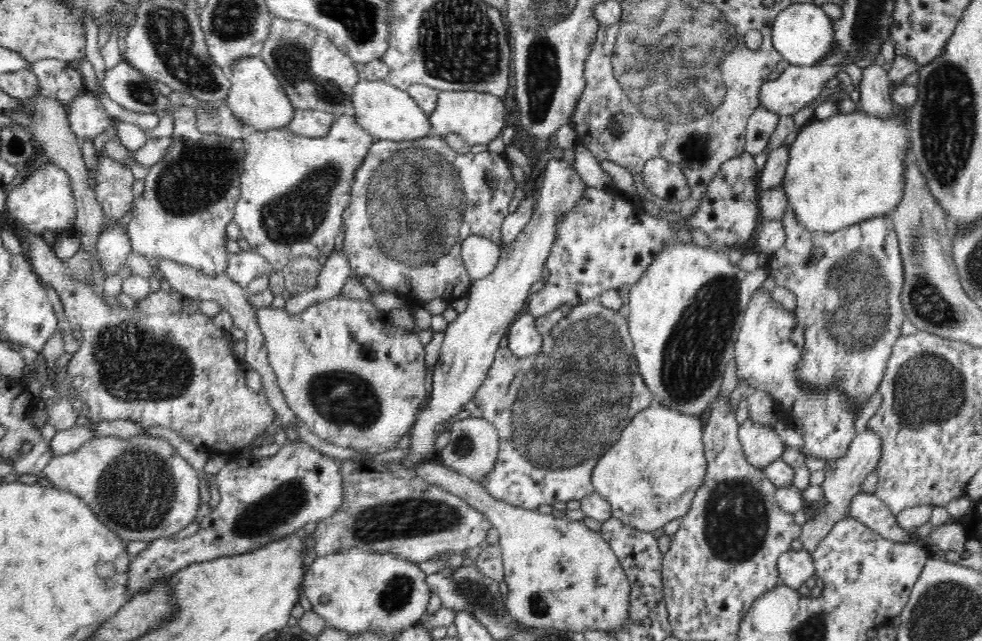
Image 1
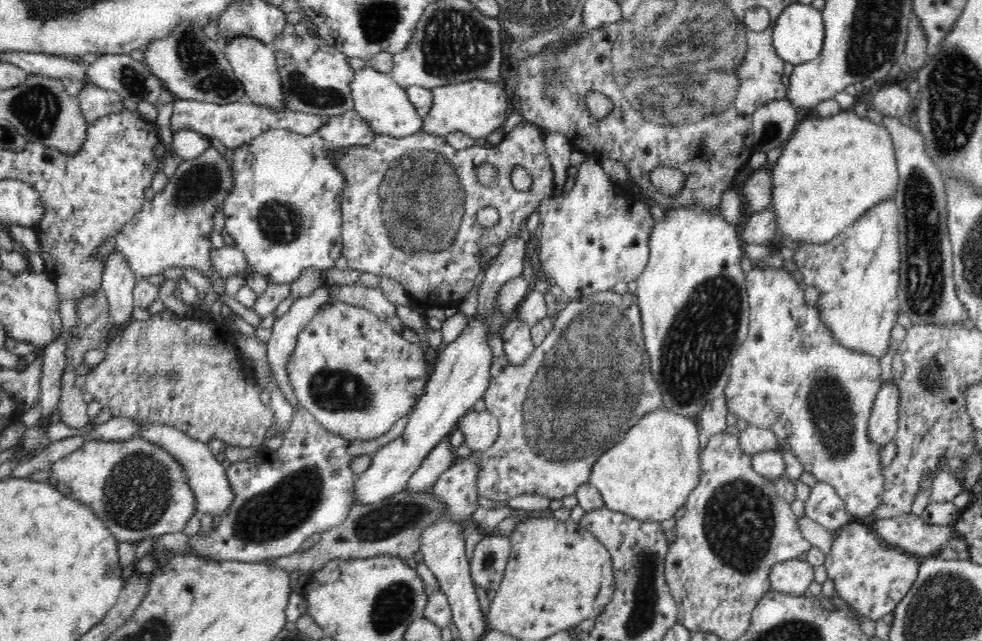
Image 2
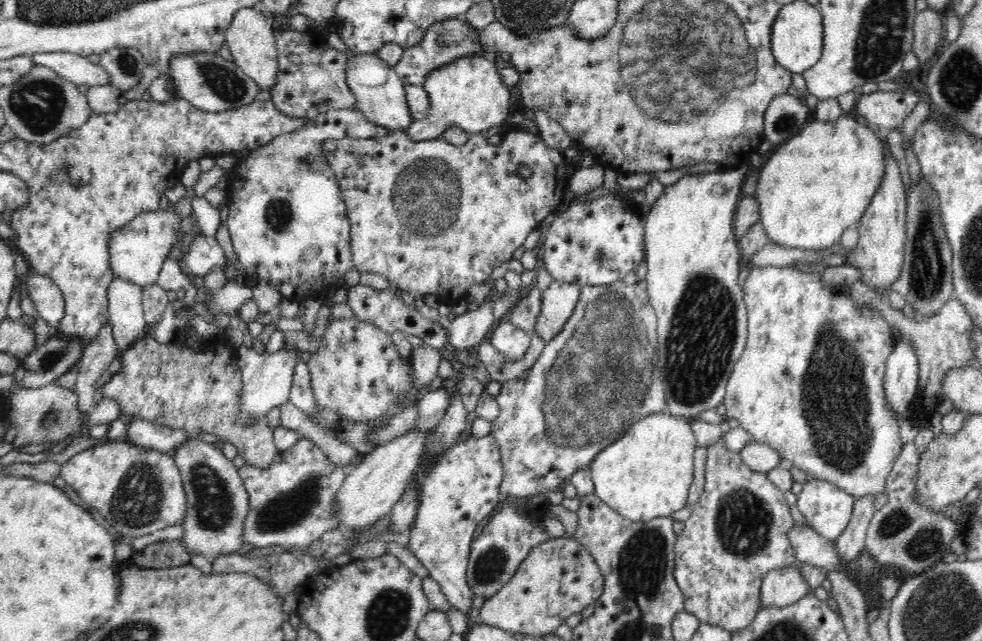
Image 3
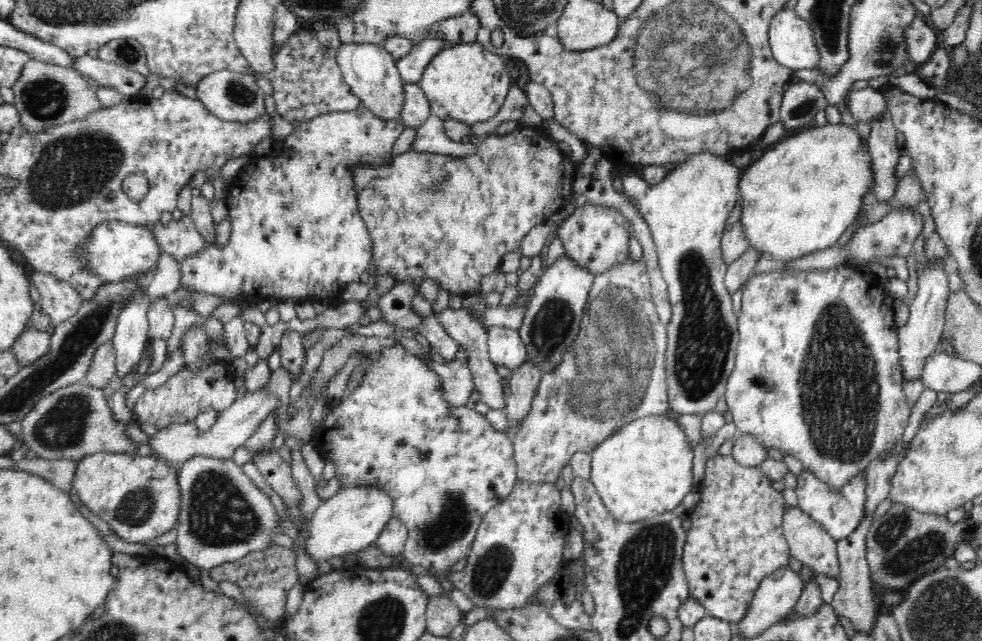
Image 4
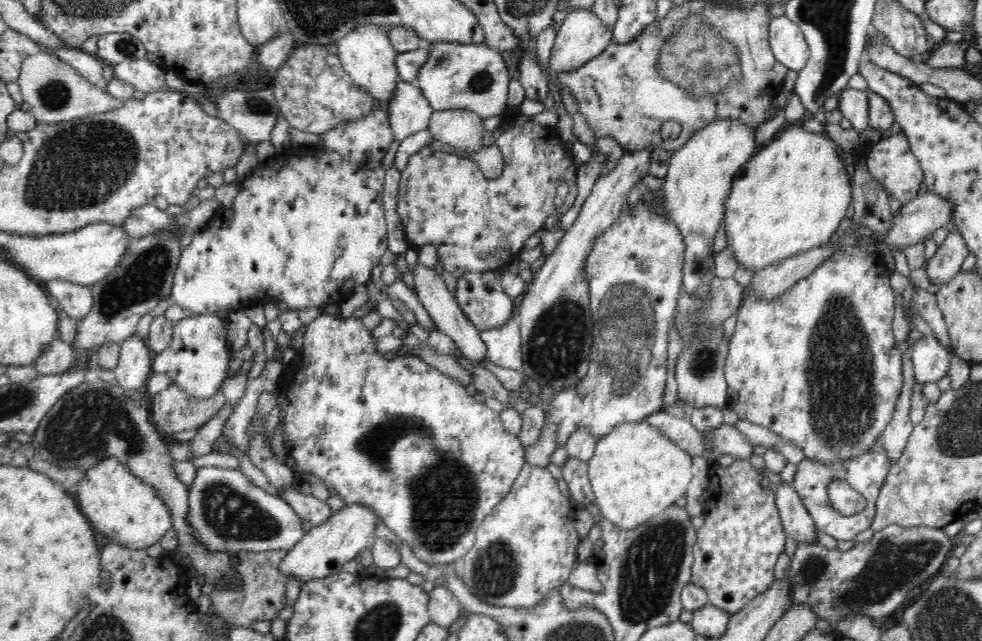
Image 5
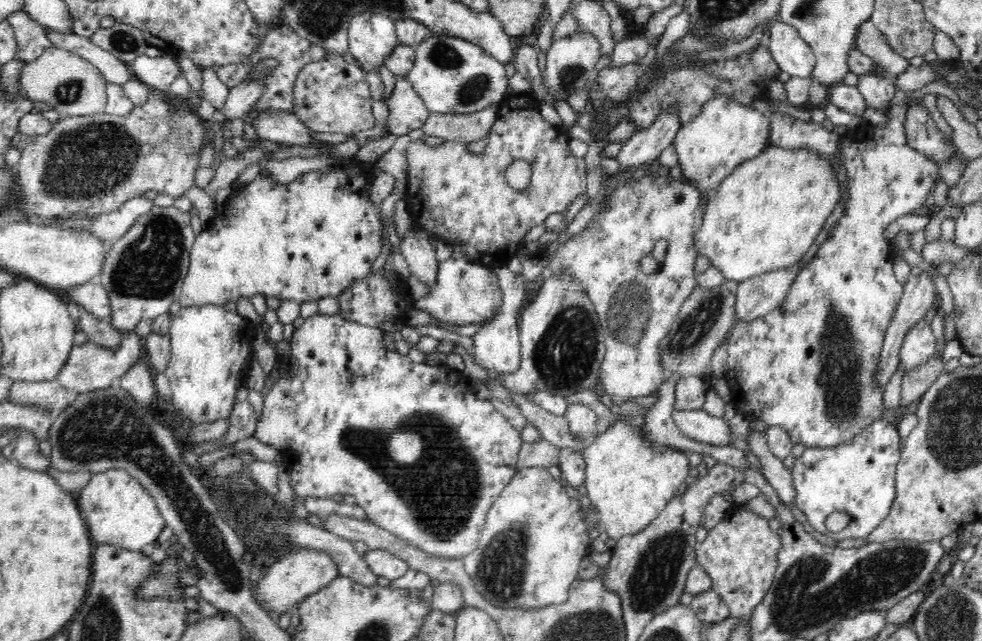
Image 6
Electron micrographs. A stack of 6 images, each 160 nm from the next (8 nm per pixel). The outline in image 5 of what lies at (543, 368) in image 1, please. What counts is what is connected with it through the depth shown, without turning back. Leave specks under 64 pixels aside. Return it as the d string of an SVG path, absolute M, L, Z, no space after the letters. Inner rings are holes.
M639 200L635 207L629 212L629 215L623 213L616 219L616 222L610 226L604 234L601 234L595 241L588 258L586 259L586 278L589 282L589 300L591 303L591 311L593 314L594 324L600 322L602 328L597 329L597 338L600 336L602 342L598 342L598 346L592 346L592 360L590 360L589 370L584 375L584 378L580 380L576 386L564 386L560 392L557 392L551 398L551 407L546 409L547 417L544 416L544 428L542 428L542 434L538 438L538 442L534 446L524 447L524 462L528 465L536 465L536 467L546 467L552 463L550 457L554 450L556 450L556 444L560 442L565 446L567 438L574 432L576 427L586 427L596 440L601 436L608 434L611 430L614 430L615 426L621 425L627 422L642 421L651 414L657 413L664 409L664 402L662 401L662 394L664 394L664 388L667 381L667 347L670 342L670 326L675 318L675 311L677 310L677 303L682 293L682 258L684 258L684 252L686 252L686 243L682 239L682 234L678 231L678 227L672 224L666 224L662 220L662 216L654 215L648 216L649 212L644 201Z

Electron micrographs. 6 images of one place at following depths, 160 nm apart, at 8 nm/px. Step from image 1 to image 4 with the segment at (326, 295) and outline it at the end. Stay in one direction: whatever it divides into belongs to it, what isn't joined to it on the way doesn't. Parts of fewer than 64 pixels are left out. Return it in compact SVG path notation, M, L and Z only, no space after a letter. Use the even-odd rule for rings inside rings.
M265 386L257 391L248 391L243 399L235 400L226 410L218 414L217 421L205 432L198 431L194 422L186 424L170 424L166 428L158 429L158 432L150 437L149 446L162 458L168 459L174 464L181 464L194 458L194 456L208 456L217 459L232 459L236 448L244 445L246 440L258 428L262 419L265 419L272 411L281 408L278 397L269 395Z

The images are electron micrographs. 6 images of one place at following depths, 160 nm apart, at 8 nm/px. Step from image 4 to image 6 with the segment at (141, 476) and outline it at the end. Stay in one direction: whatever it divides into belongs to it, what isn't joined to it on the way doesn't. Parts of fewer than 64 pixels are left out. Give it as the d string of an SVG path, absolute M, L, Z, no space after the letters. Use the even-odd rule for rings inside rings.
M124 470L94 473L79 491L78 509L86 522L93 544L102 543L131 551L146 551L158 541L166 521L148 491Z

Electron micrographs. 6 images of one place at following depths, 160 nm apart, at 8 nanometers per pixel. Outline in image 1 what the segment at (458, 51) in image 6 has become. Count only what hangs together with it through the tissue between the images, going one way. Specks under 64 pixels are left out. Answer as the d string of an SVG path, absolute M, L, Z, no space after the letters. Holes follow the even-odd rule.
M440 91L436 108L428 115L431 124L430 136L444 137L454 133L464 137L464 140L474 144L488 144L504 130L506 120L504 104L499 98L490 94L466 92L466 91Z

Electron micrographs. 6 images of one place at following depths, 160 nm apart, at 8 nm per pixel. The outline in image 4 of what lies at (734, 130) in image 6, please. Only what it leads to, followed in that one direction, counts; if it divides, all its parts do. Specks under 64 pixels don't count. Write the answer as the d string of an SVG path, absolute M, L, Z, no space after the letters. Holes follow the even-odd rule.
M700 152L678 164L658 184L649 185L634 172L620 174L617 166L614 166L611 173L612 178L618 176L622 179L623 192L635 200L635 207L648 223L656 245L658 266L668 287L672 320L664 328L667 329L666 380L671 414L711 412L725 395L727 378L733 371L739 342L737 314L732 309L732 294L724 282L728 265L722 258L721 238L728 214L739 199L740 168L730 158Z

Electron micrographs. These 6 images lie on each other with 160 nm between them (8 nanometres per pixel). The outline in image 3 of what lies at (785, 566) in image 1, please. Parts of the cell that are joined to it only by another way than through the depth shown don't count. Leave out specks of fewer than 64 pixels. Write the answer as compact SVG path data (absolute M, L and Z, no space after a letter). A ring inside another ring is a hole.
M791 565L772 570L761 585L761 607L786 607L809 594L809 586L802 570Z

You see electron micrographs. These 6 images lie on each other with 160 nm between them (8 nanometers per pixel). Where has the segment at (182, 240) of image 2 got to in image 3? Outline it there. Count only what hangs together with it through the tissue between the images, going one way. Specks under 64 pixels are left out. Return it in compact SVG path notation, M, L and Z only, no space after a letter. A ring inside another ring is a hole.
M170 211L146 212L114 231L109 238L109 265L114 276L145 287L157 284L159 272L170 248L178 242L178 226L184 216Z

